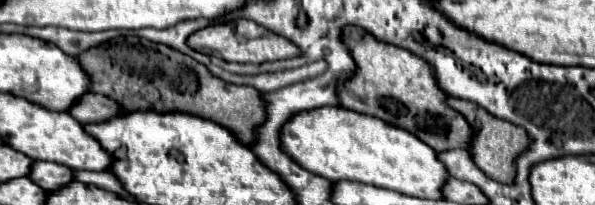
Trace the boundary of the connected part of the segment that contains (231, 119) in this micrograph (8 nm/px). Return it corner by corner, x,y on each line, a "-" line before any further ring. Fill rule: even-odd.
118,36
106,46
98,44
80,52
76,60
88,74
94,92
110,96
126,110
178,110
202,116
230,130
244,146
252,144
254,128
264,122
264,106
258,90
250,86
228,84
210,74
210,70
192,56
146,38

